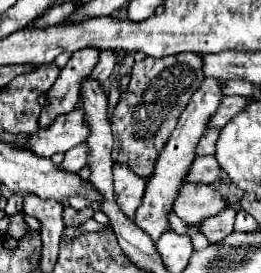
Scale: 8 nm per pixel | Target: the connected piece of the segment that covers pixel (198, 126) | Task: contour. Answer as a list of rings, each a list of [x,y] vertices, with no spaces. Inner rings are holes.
[[[206,78],[202,82],[202,86],[192,94],[190,104],[186,106],[186,110],[182,112],[178,126],[174,128],[170,140],[166,142],[166,146],[162,148],[158,160],[156,160],[156,168],[152,178],[146,184],[146,192],[144,192],[144,200],[142,206],[136,212],[136,226],[142,228],[152,240],[158,240],[160,234],[164,234],[170,224],[168,224],[168,214],[172,212],[172,202],[178,196],[178,190],[182,186],[182,174],[186,174],[186,170],[190,168],[190,162],[194,160],[194,146],[198,144],[200,136],[204,134],[204,130],[208,128],[208,120],[214,114],[214,110],[220,106],[222,100],[222,92],[220,92],[220,80],[214,78]]]

